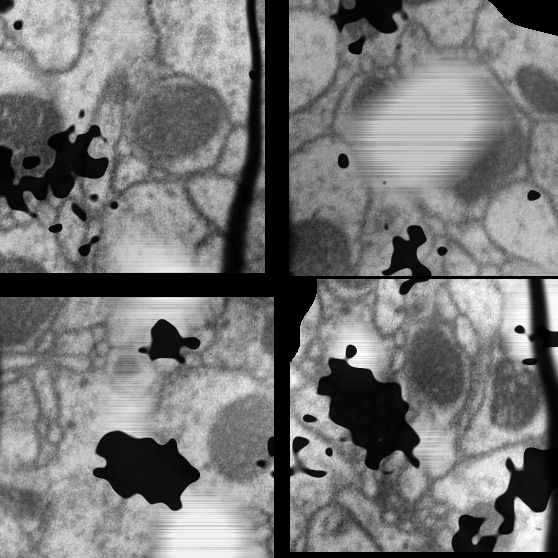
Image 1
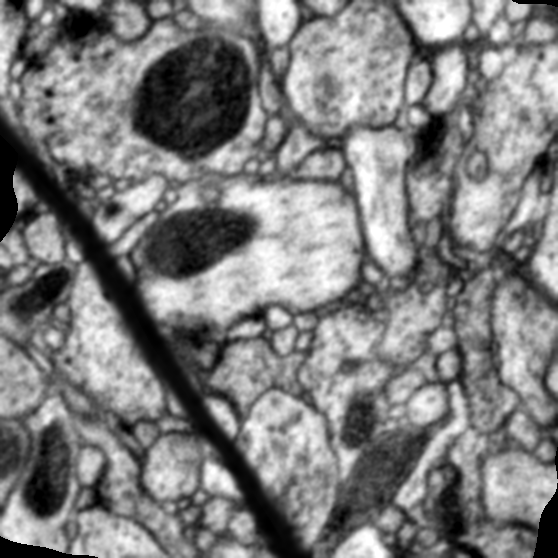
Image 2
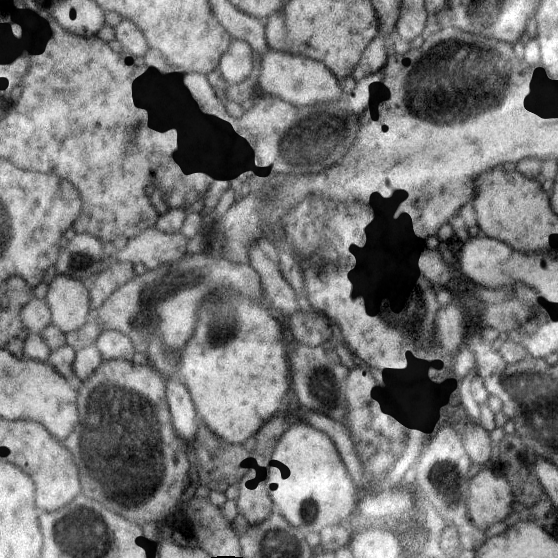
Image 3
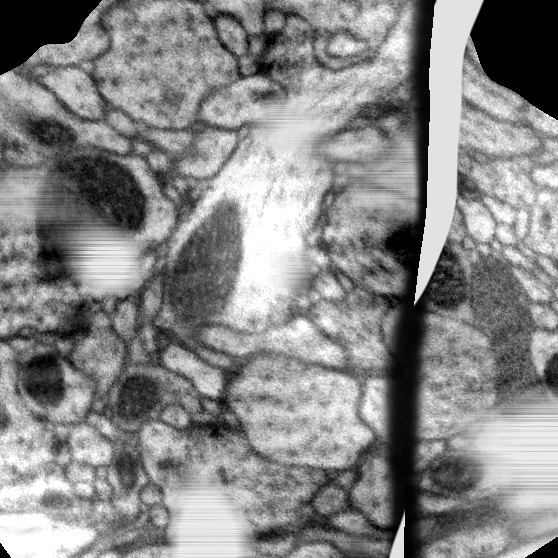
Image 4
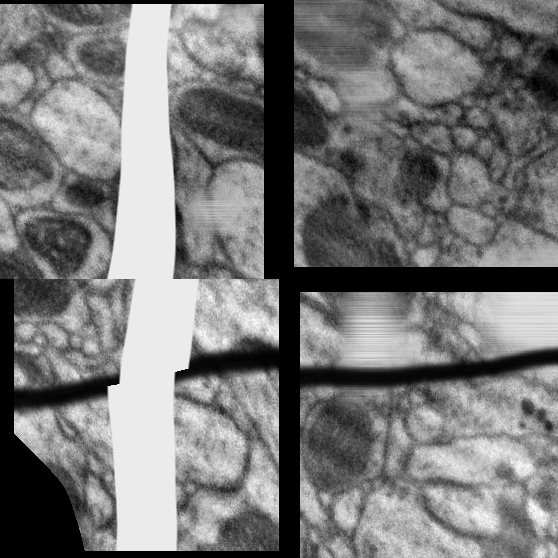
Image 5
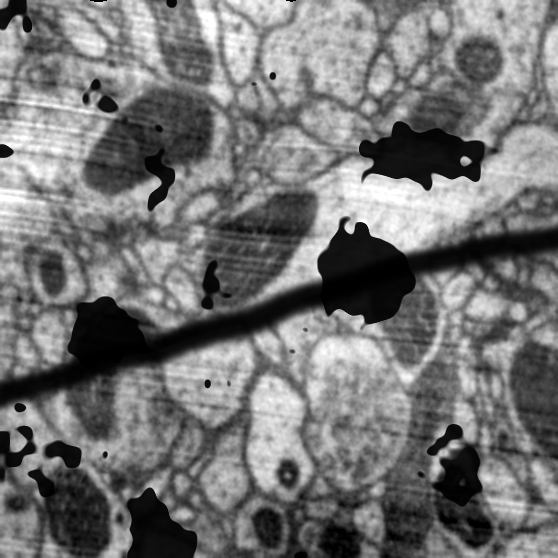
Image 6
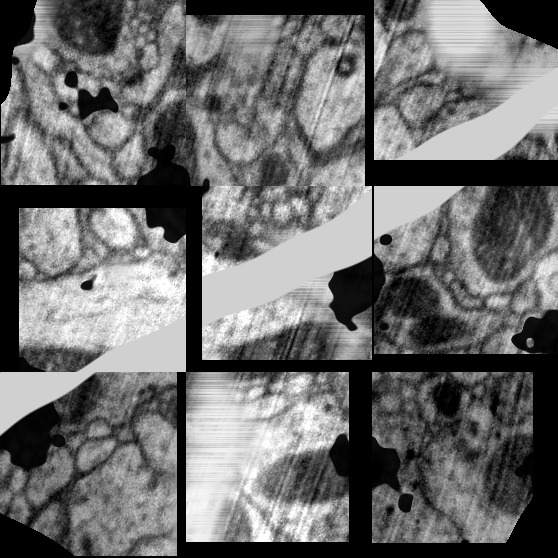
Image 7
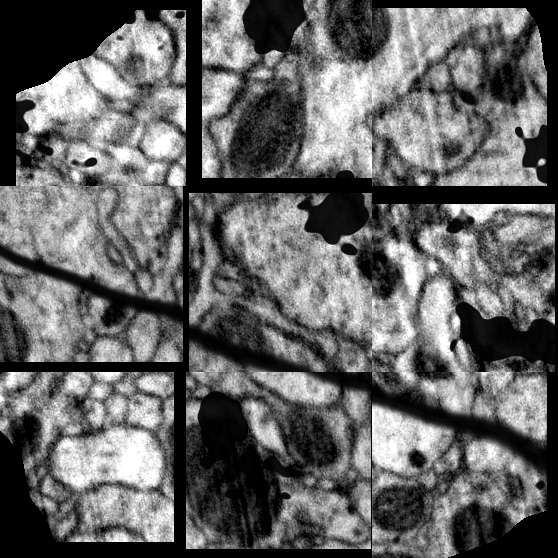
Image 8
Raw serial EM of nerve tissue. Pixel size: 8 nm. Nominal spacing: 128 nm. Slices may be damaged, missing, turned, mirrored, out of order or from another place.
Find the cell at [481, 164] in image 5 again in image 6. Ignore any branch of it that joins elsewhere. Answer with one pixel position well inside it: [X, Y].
[50, 334]

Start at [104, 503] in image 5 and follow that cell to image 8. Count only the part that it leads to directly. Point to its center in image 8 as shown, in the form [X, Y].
[468, 75]

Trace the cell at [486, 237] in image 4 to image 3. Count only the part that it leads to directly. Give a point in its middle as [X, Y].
[557, 334]

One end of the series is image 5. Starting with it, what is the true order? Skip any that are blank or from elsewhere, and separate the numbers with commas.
5, 1, 8, 3, 7, 6, 4, 2

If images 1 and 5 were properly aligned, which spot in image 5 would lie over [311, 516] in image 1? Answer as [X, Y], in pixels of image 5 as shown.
[53, 414]

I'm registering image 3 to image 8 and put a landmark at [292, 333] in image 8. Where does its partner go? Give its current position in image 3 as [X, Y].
[287, 310]

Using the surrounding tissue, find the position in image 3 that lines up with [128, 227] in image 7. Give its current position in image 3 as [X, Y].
[454, 259]

